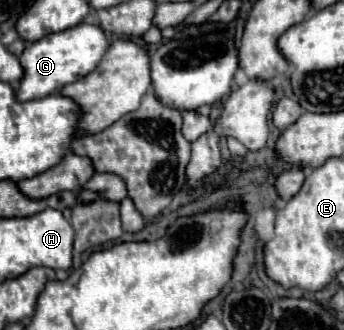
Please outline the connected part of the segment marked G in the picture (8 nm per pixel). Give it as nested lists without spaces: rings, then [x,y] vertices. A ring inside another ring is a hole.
[[[78,24],[78,26],[68,28],[64,32],[48,34],[38,42],[28,44],[20,56],[24,76],[18,82],[16,98],[20,102],[26,102],[26,100],[36,100],[36,98],[56,94],[62,86],[76,82],[76,80],[84,78],[86,74],[90,74],[98,66],[98,62],[102,60],[106,48],[108,48],[106,36],[94,24]]]

